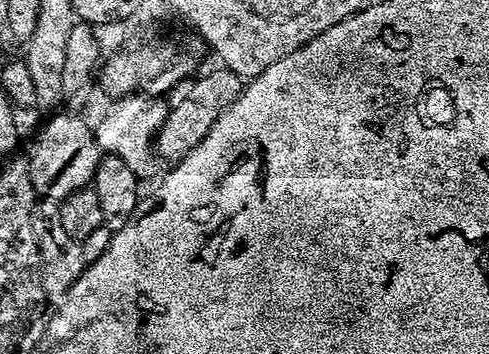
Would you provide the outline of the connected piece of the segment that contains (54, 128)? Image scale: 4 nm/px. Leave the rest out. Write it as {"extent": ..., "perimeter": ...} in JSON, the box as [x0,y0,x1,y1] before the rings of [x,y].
{"extent":[27,113,103,203],"perimeter":[[[57,113],[50,121],[48,118],[37,130],[29,146],[27,164],[34,194],[38,198],[58,203],[92,182],[103,156],[103,150],[97,146],[97,138],[91,125],[73,113]]]}

